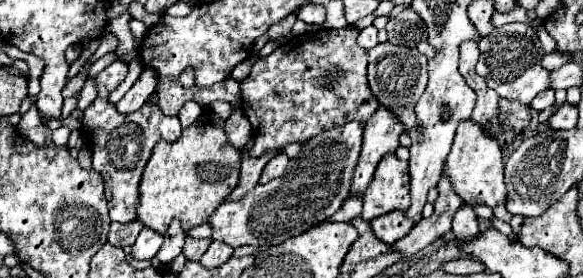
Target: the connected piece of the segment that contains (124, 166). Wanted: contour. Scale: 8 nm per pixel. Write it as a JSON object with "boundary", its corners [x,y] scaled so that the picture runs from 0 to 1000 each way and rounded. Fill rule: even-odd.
{"boundary":[[[199,212],[165,277],[168,356],[144,399],[141,464],[158,522],[161,543],[161,608],[178,637],[182,716],[189,745],[189,788],[202,802],[226,802],[237,788],[233,737],[237,737],[237,651],[244,644],[244,608],[250,601],[264,522],[274,500],[305,500],[312,464],[305,421],[281,414],[271,378],[247,371],[244,392],[223,414],[206,414],[196,378],[185,371],[185,342],[216,284],[220,234]]]}

